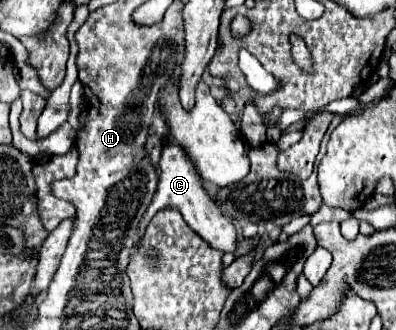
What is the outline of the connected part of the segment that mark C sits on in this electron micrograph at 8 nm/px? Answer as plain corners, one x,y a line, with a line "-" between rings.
166,140
162,144
162,156
160,156
160,174
158,174
158,188
154,194
152,204
148,206
142,220
139,224
139,238
137,244
144,237
146,224
150,223
150,218
162,210
162,208
176,208
180,210
180,214
184,216
186,224
198,232
210,246
216,246
222,252
234,252
236,250
236,228
232,224
232,220
228,216
224,216
220,212
220,208
216,206
216,202
210,198
210,194
206,192
202,178
198,174
198,170
192,166
192,162
188,162
188,156
184,154
184,150
176,144
172,144
170,140

